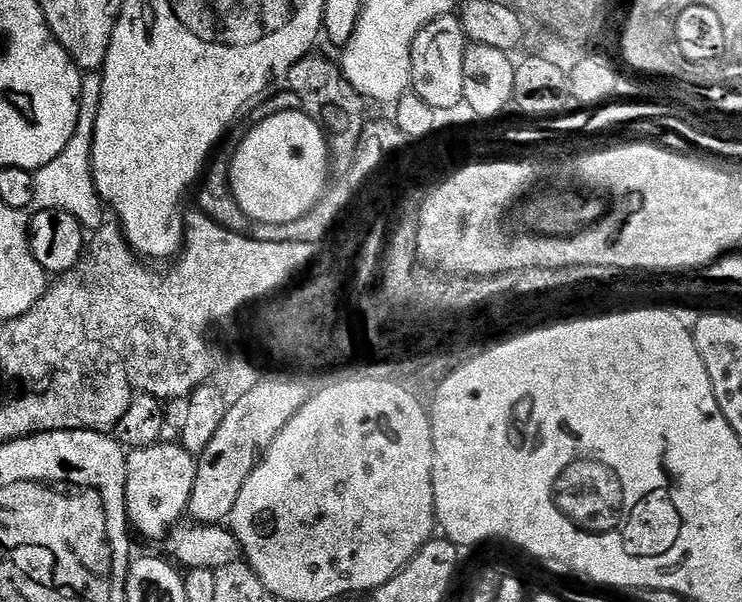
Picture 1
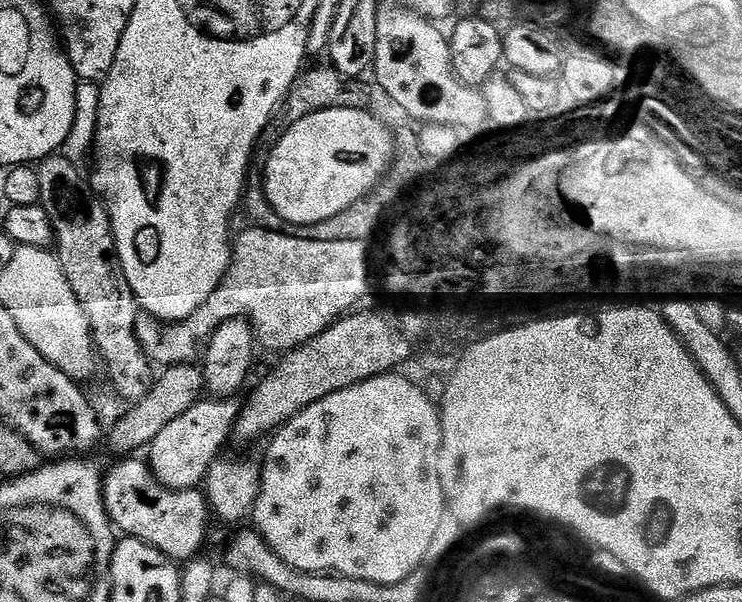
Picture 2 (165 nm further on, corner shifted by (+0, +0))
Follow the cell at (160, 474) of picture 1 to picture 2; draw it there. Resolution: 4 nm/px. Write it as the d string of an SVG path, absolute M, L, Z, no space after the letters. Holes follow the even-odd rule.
M204 398L193 408L186 410L186 414L170 421L153 438L147 449L149 452L146 460L156 475L156 481L176 492L187 488L199 489L205 483L208 471L223 453L220 451L223 450L224 443L233 439L241 407L241 401L236 398Z

